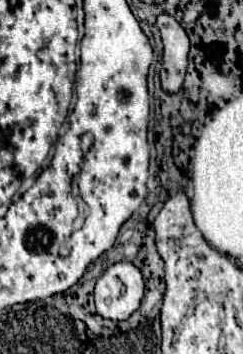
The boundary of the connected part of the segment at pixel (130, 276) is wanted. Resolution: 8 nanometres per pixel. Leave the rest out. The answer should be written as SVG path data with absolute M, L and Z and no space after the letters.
M119 261L103 271L95 283L97 313L111 321L123 321L139 309L143 297L143 275L129 263Z

